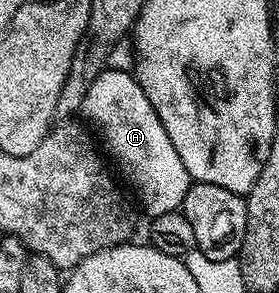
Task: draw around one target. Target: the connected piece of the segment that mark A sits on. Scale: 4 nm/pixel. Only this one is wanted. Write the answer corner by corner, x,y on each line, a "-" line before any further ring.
109,67
103,69
96,79
92,79
92,87
88,87
88,95
84,95
80,113
87,117
85,120
91,126
94,124
98,128
97,136
100,141
102,136
103,141
101,144
106,144
111,155
118,160
147,218
153,219
181,210
192,178
180,155
176,155
176,147
172,147
172,139
168,139
164,123
160,123
160,115
156,115
152,103
148,103
148,95
144,95
133,72
125,73

